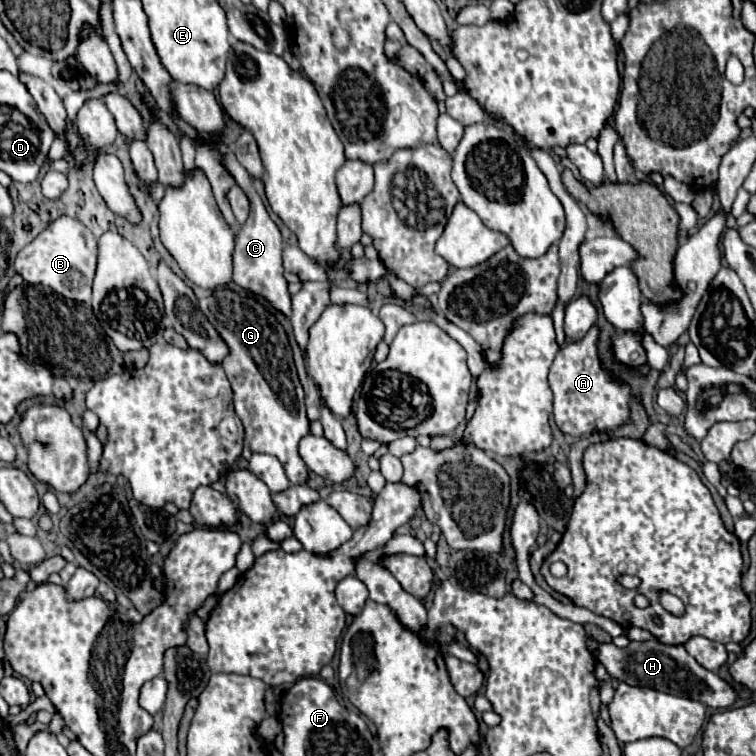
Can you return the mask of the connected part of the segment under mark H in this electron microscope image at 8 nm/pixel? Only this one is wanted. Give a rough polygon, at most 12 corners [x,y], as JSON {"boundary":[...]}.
{"boundary":[[599,645],[611,679],[729,707],[733,689],[683,645]]}

